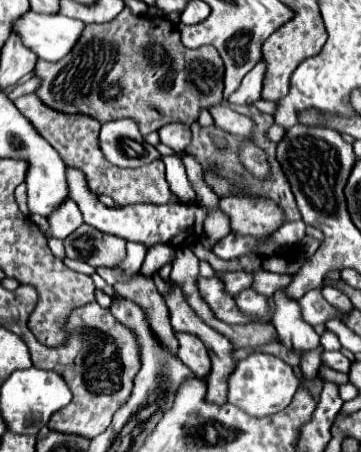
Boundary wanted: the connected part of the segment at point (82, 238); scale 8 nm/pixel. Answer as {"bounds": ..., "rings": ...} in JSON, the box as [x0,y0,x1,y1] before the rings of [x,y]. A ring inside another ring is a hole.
{"bounds":[64,224,126,268],"rings":[[[82,224],[64,240],[66,256],[84,260],[90,266],[108,266],[114,268],[126,256],[126,240],[118,236],[104,234],[90,224]]]}

